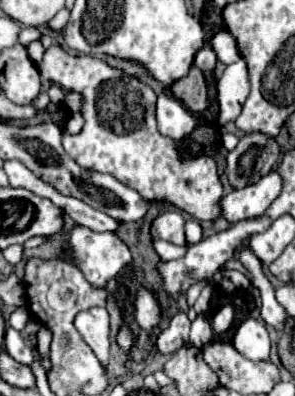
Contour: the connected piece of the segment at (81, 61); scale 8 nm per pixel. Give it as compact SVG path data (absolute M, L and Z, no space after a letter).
M61 45L45 49L45 57L39 63L39 75L65 91L81 95L81 115L85 125L76 135L64 133L62 146L83 169L113 175L149 203L173 205L205 221L219 217L223 187L215 161L207 155L193 159L181 157L177 143L157 131L157 95L151 85L111 67L103 59L69 55Z

